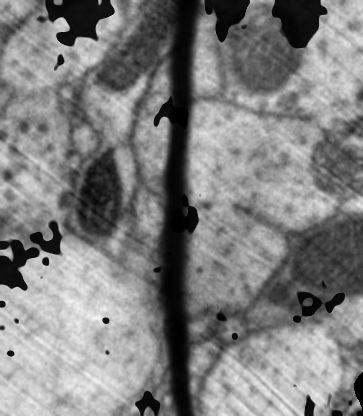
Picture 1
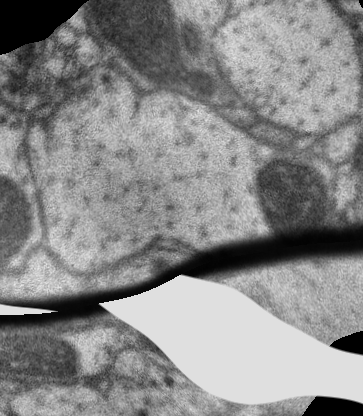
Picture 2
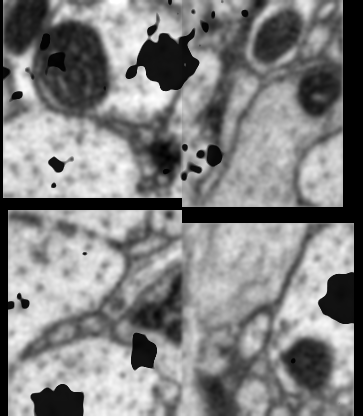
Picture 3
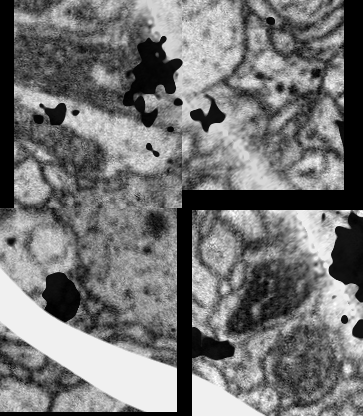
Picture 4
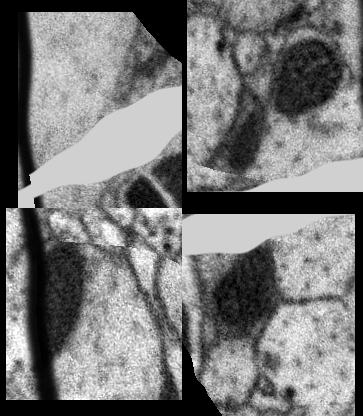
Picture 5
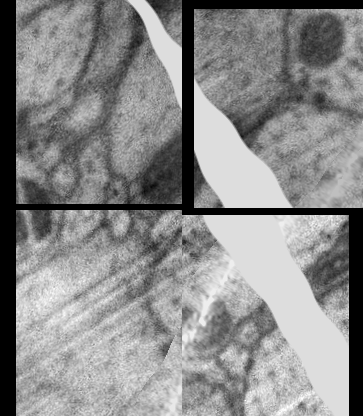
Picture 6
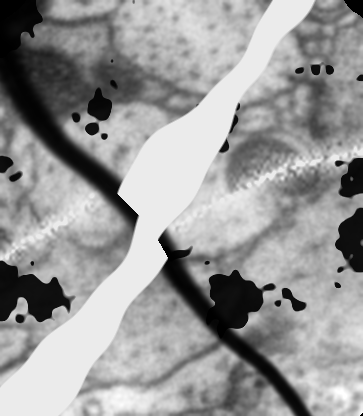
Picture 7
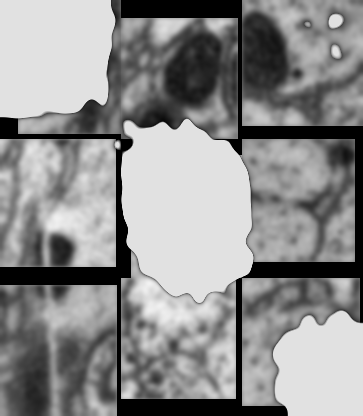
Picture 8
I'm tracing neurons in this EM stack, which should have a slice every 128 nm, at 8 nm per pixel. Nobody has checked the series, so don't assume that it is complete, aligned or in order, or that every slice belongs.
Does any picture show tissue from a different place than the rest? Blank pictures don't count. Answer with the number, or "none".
4

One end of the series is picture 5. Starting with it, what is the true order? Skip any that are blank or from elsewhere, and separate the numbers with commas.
5, 6, 7, 1, 2, 3, 8

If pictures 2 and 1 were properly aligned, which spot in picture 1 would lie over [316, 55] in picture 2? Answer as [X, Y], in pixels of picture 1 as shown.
[264, 413]

